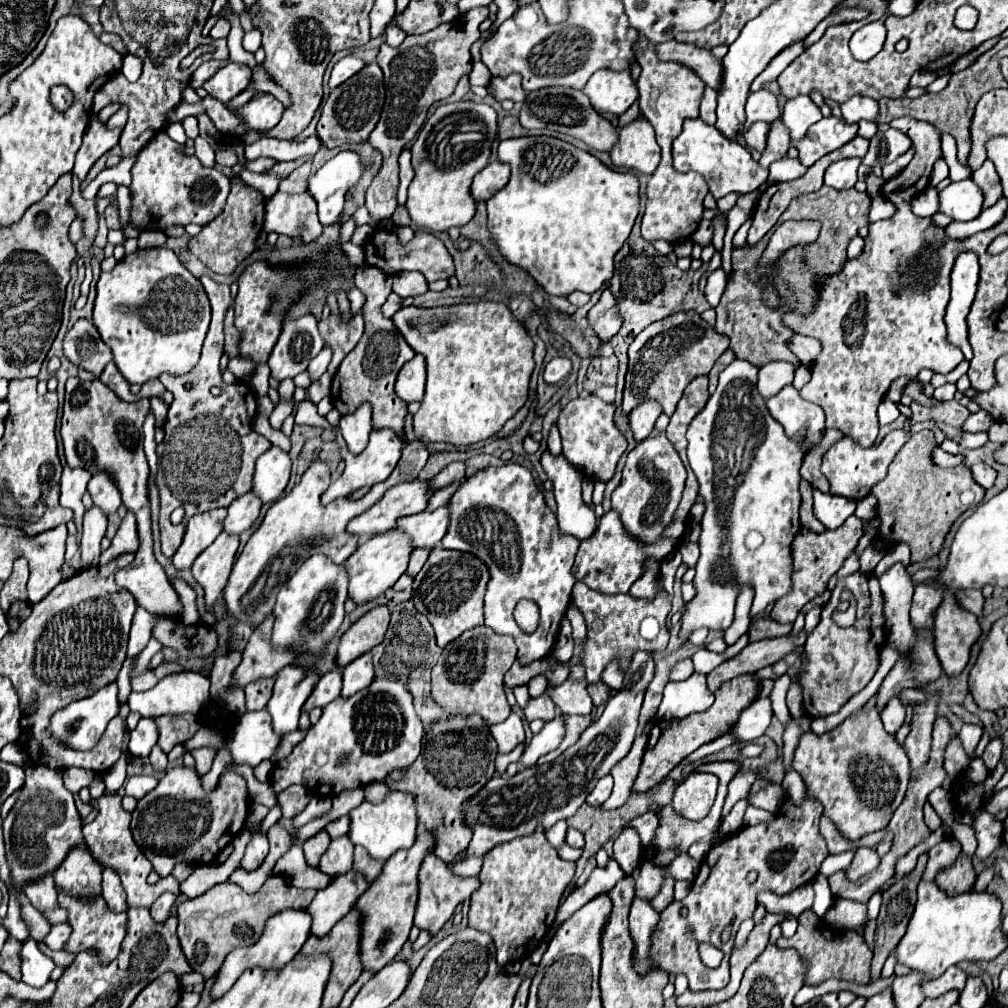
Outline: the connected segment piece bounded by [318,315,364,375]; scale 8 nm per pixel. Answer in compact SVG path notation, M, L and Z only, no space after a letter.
M330 315L326 321L318 323L318 329L324 343L332 347L332 361L328 365L328 375L334 375L342 359L356 347L356 343L364 335L364 321L360 315L356 315L352 317L350 323L344 323L342 317Z

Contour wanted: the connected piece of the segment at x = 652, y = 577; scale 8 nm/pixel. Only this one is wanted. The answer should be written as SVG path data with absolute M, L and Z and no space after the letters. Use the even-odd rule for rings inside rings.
M648 557L644 561L644 573L640 579L636 579L630 587L630 595L636 599L644 599L644 601L652 601L656 597L656 593L662 589L660 587L660 565L662 559L654 559Z

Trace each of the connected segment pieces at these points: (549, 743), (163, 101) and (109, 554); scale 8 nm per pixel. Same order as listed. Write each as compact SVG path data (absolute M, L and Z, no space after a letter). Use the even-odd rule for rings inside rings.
M564 713L556 715L552 721L548 721L544 725L544 729L540 733L536 733L532 737L532 741L526 745L524 755L520 759L526 767L532 767L540 755L546 755L558 747L558 743L564 739L564 719L566 717L568 715L564 715Z
M200 9L196 15L196 23L192 23L192 31L188 33L186 43L180 49L172 49L172 55L162 63L162 65L154 65L146 53L146 49L140 49L136 55L142 57L144 67L142 67L142 75L136 83L130 83L122 73L116 73L108 83L104 83L104 87L100 87L100 91L96 91L94 95L94 109L102 109L108 103L120 103L126 105L130 109L130 117L128 123L120 135L120 149L122 149L122 157L134 157L158 131L164 131L164 127L168 125L168 113L176 109L176 105L182 101L182 91L188 87L192 73L206 61L210 59L228 59L228 45L226 39L212 39L210 35L202 35L202 27L208 19L208 11ZM200 43L212 45L214 51L212 53L204 53L200 55L188 69L180 71L180 61Z
M128 513L122 523L118 533L112 539L112 545L102 553L100 565L108 565L112 559L124 553L135 553L138 549L138 533L136 533L136 519L132 513Z

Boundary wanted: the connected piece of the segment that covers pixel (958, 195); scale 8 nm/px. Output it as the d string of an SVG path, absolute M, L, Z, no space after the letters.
M972 179L950 183L940 191L940 213L954 221L970 221L982 211L982 191Z

